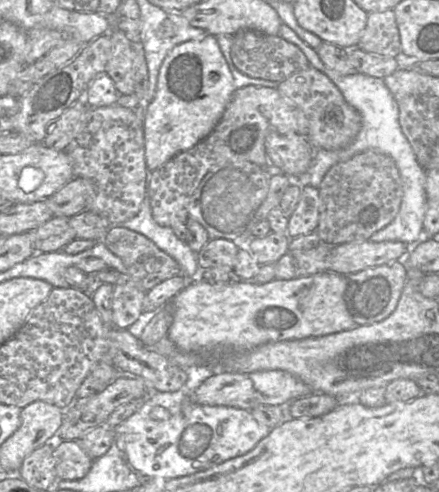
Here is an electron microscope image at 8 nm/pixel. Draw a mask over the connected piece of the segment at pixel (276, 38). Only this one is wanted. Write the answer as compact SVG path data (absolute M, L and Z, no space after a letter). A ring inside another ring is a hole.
M241 30L234 34L230 53L233 64L243 74L278 83L310 66L305 54L295 44L280 35L268 35L253 30Z

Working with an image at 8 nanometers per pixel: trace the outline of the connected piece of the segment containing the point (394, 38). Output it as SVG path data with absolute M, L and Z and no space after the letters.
M394 10L368 13L357 47L371 54L400 59L401 43Z

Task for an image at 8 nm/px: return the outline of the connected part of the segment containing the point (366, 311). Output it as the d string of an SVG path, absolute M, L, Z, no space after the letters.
M398 260L377 267L344 275L347 278L345 301L350 315L358 326L380 322L396 309L407 281L408 268Z

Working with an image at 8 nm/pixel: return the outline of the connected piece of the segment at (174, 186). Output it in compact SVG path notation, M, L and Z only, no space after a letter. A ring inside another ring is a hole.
M249 85L235 89L220 122L207 138L191 149L177 154L157 170L149 173L147 168L146 194L148 189L155 222L171 228L185 224L195 190L213 166L249 161L267 168L269 160L265 138L270 132L307 136L308 122L302 111L287 101L276 88Z

